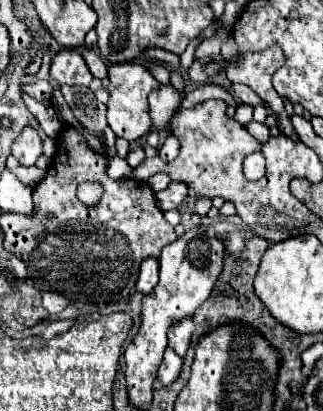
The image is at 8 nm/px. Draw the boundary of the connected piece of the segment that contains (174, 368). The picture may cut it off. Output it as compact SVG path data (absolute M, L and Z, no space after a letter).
M166 349L164 359L162 359L160 367L158 367L158 381L162 385L174 383L180 377L180 373L182 373L182 363L184 363L182 357L178 357L178 355L174 355L174 351Z

